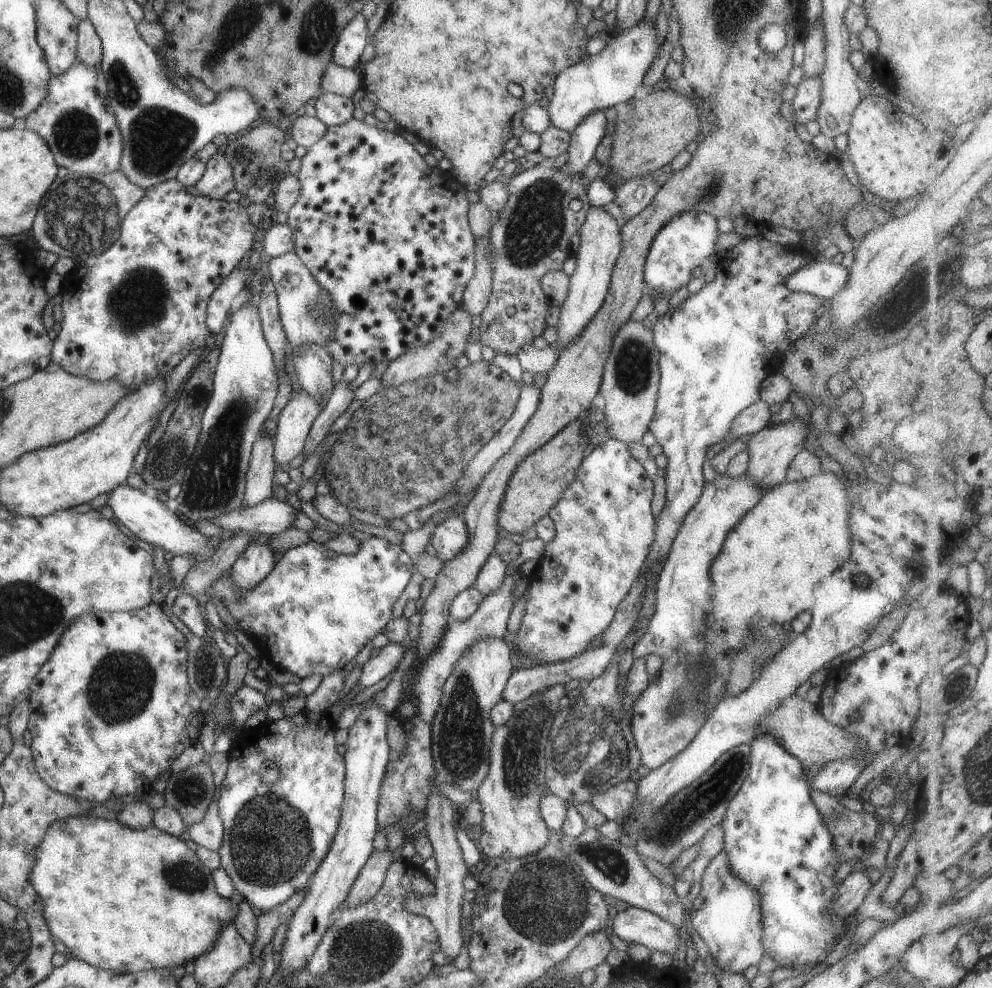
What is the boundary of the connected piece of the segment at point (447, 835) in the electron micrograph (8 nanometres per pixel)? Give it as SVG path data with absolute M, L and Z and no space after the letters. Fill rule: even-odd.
M437 783L434 784L431 794L428 796L424 808L424 816L421 818L424 823L423 832L425 832L433 847L432 856L438 866L434 880L435 890L430 895L405 895L402 900L402 907L407 912L427 917L430 920L431 926L435 927L438 934L439 951L452 958L452 961L449 962L452 963L459 954L459 950L461 950L461 944L463 944L463 936L460 933L461 928L459 928L463 920L460 904L463 901L461 899L461 895L464 892L463 878L468 874L468 866L463 860L458 842L456 841L456 828L452 825L455 815L455 810L451 809L452 802L442 796L436 786Z

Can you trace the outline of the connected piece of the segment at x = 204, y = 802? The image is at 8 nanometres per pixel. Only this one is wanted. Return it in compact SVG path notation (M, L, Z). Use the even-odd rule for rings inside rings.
M201 760L180 772L171 772L162 795L164 804L174 808L188 828L203 818L215 788L209 765Z

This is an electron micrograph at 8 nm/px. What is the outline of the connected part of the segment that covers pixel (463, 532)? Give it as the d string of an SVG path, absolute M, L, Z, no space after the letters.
M453 515L434 528L432 538L426 542L425 552L443 563L459 555L467 544L468 532L460 515Z

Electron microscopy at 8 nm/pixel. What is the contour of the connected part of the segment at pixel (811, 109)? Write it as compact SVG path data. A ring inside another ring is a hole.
M819 75L803 77L796 84L796 94L790 100L796 123L805 123L816 118L816 110L820 103Z

